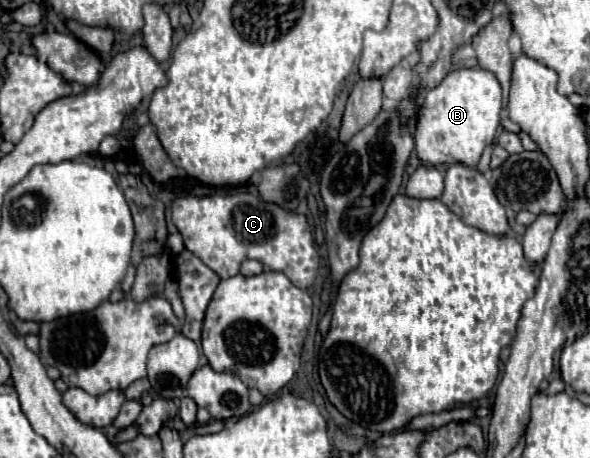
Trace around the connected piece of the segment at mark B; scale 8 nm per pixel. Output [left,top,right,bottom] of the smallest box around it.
[415,67,501,167]

